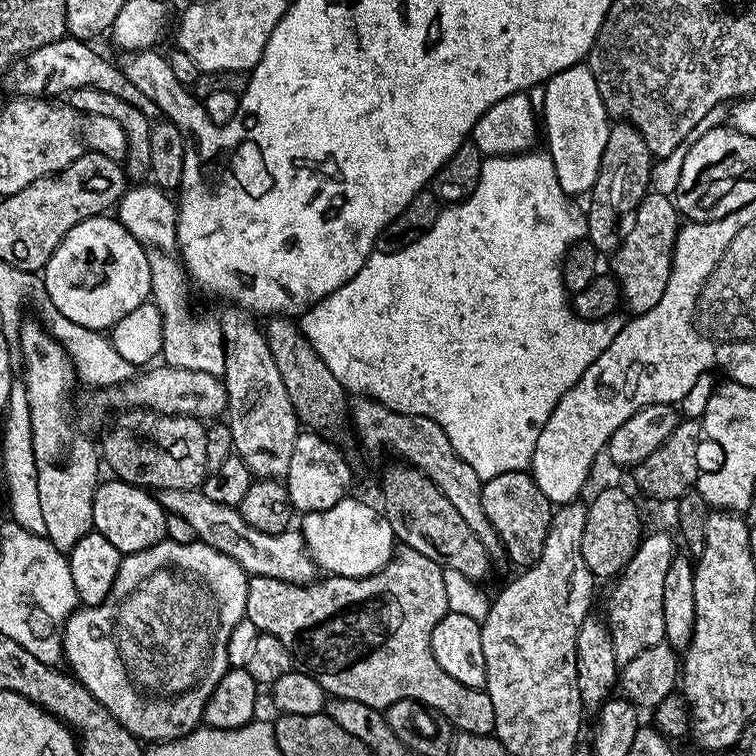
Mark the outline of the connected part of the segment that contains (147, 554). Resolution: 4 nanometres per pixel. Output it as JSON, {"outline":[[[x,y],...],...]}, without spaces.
{"outline":[[[167,538],[160,541],[153,548],[147,548],[141,552],[129,552],[121,559],[118,566],[118,574],[112,583],[110,594],[101,604],[77,607],[76,611],[64,621],[62,625],[62,656],[70,669],[71,675],[75,676],[81,684],[84,684],[106,710],[118,718],[118,722],[130,732],[144,742],[163,742],[166,740],[176,740],[180,736],[187,736],[204,719],[204,707],[208,701],[207,696],[214,694],[218,682],[229,670],[228,663],[228,639],[238,626],[238,622],[245,619],[246,610],[246,590],[248,589],[249,575],[242,571],[238,562],[231,560],[226,554],[214,550],[209,544],[179,544]]]}

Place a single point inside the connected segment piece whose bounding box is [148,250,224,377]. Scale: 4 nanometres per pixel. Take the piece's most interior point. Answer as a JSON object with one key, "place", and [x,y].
{"place":[189,342]}

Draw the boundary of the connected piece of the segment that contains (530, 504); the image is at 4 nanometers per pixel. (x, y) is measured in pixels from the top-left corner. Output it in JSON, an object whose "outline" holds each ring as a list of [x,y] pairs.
{"outline":[[[527,471],[507,472],[483,481],[480,486],[480,505],[490,526],[500,539],[503,555],[519,566],[527,566],[542,558],[546,534],[550,530],[554,505],[538,490]]]}

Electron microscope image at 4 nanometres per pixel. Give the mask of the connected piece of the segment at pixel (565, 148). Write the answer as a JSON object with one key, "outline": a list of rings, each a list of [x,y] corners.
{"outline":[[[581,62],[554,74],[543,85],[544,112],[542,108],[542,132],[548,135],[546,151],[552,159],[554,170],[558,174],[558,182],[568,196],[580,198],[580,195],[591,193],[594,182],[598,178],[598,170],[602,162],[602,150],[606,150],[606,138],[610,127],[610,117],[602,102],[602,94],[598,94],[598,82],[594,82],[594,74],[587,63]]]}

